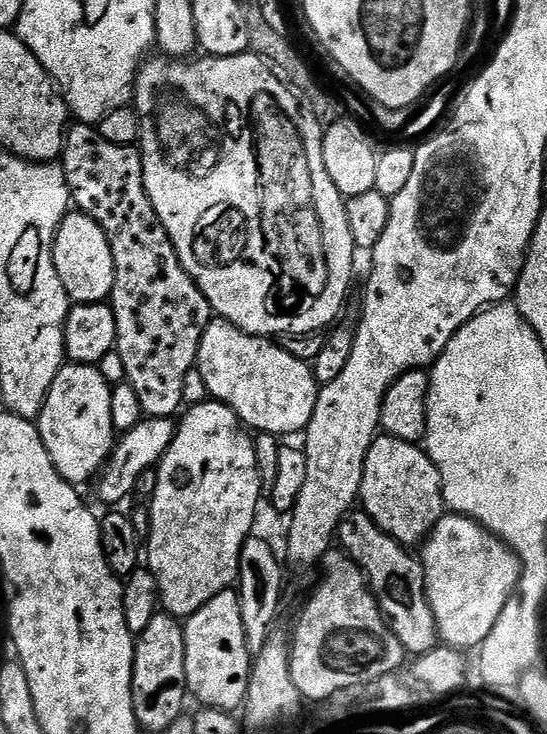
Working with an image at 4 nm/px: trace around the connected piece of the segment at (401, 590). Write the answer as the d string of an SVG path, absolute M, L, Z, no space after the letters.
M363 510L349 511L341 520L338 544L364 571L368 586L375 592L384 617L392 625L392 631L400 637L405 653L417 657L437 647L441 637L436 628L434 610L428 600L421 561L415 555L412 557L405 545L382 531Z

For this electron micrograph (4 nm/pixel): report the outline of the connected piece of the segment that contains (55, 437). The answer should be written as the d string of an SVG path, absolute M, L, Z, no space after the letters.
M65 363L60 373L54 378L50 390L44 399L44 405L38 417L40 437L56 467L56 473L73 486L80 486L83 480L88 480L103 469L112 455L114 447L114 429L110 418L110 398L112 388L102 378L99 367L90 364Z

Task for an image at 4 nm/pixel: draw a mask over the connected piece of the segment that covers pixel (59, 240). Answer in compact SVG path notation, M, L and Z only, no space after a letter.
M79 210L69 211L56 231L52 257L54 270L58 270L62 286L66 286L69 301L77 304L99 304L111 297L114 286L114 254L102 226L98 226L94 218Z

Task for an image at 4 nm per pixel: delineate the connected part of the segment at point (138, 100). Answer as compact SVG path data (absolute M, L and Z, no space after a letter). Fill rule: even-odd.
M251 50L237 56L205 55L204 60L152 59L145 59L141 63L134 85L134 107L136 117L140 119L138 147L144 167L146 194L162 226L166 226L170 234L180 264L185 272L192 275L193 282L210 302L213 313L251 336L279 338L294 334L311 336L323 333L339 321L336 319L344 308L344 299L347 298L348 287L352 284L352 263L356 260L358 249L354 238L350 238L350 222L346 222L346 197L338 190L338 186L334 186L334 182L330 182L330 174L326 174L326 162L322 162L324 128L320 121L305 111L301 97L273 71L269 61Z

